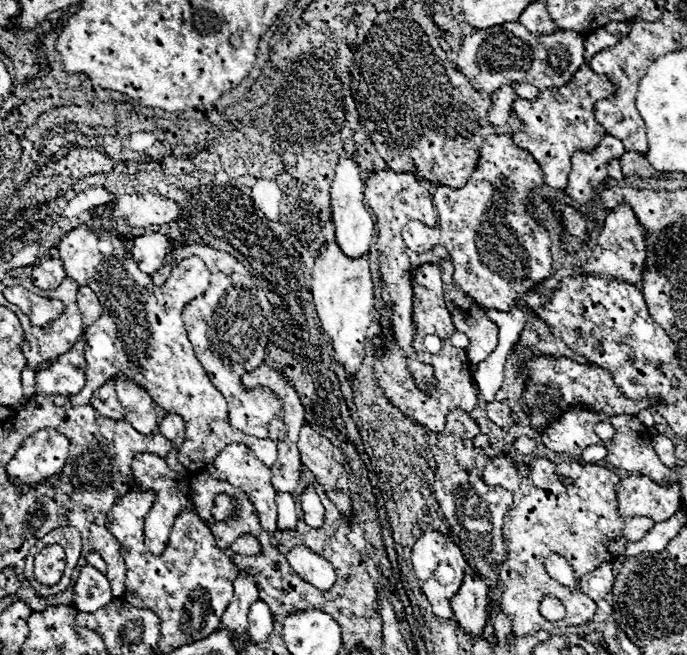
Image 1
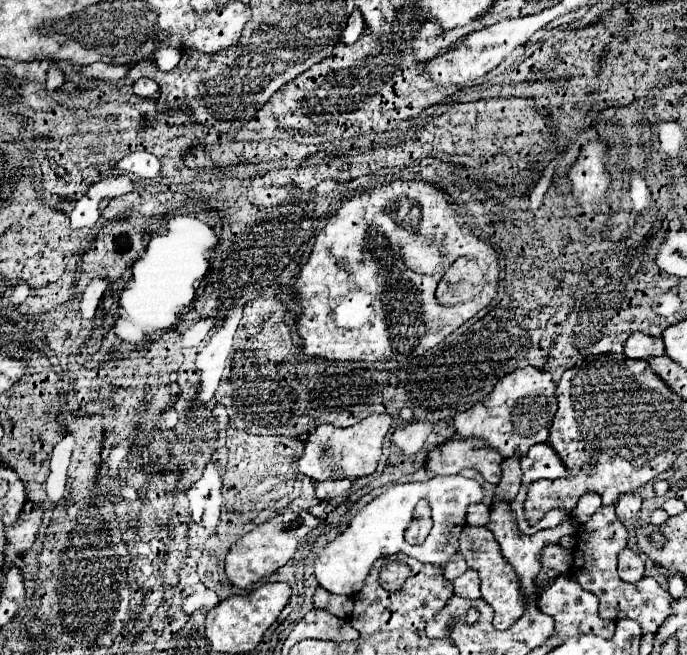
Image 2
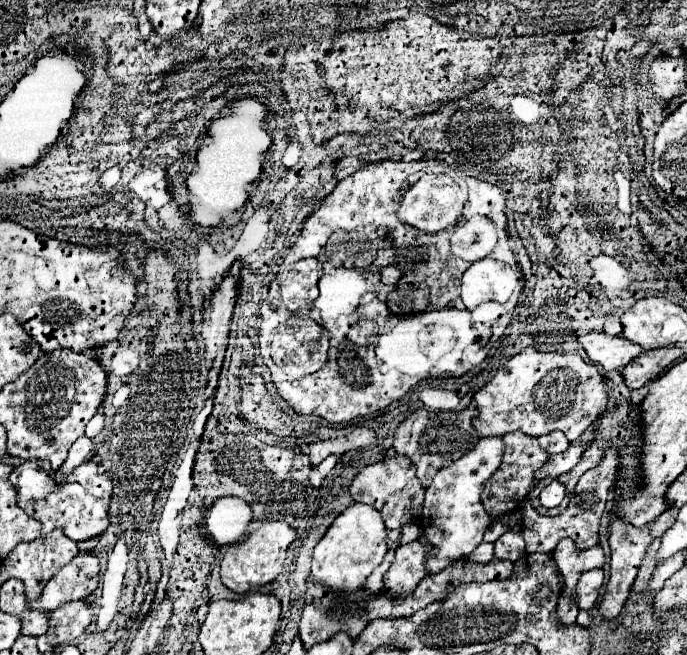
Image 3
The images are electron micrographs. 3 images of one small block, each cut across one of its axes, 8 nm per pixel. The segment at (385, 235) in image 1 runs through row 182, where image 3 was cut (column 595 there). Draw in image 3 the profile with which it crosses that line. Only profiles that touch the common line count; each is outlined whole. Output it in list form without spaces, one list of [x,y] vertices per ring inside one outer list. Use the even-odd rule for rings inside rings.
[[[526,348],[524,352],[510,358],[498,374],[474,394],[476,406],[480,410],[478,418],[474,418],[474,428],[480,436],[492,434],[508,434],[514,430],[522,430],[528,436],[542,436],[552,430],[562,430],[570,442],[578,440],[598,418],[606,412],[608,396],[604,390],[604,378],[594,364],[584,362],[578,354],[554,354],[554,352],[538,352],[534,348]]]

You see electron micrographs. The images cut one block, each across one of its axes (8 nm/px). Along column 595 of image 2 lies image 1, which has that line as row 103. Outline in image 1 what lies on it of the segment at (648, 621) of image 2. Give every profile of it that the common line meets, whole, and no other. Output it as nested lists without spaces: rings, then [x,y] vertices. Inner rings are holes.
[[[582,66],[566,86],[546,88],[536,100],[518,98],[514,102],[514,112],[524,122],[524,128],[514,132],[512,140],[516,146],[528,150],[538,160],[548,186],[564,190],[568,186],[572,154],[578,150],[592,152],[606,136],[606,130],[594,120],[594,102],[610,96],[612,92],[614,86],[606,76],[598,76],[590,70],[590,66]]]

